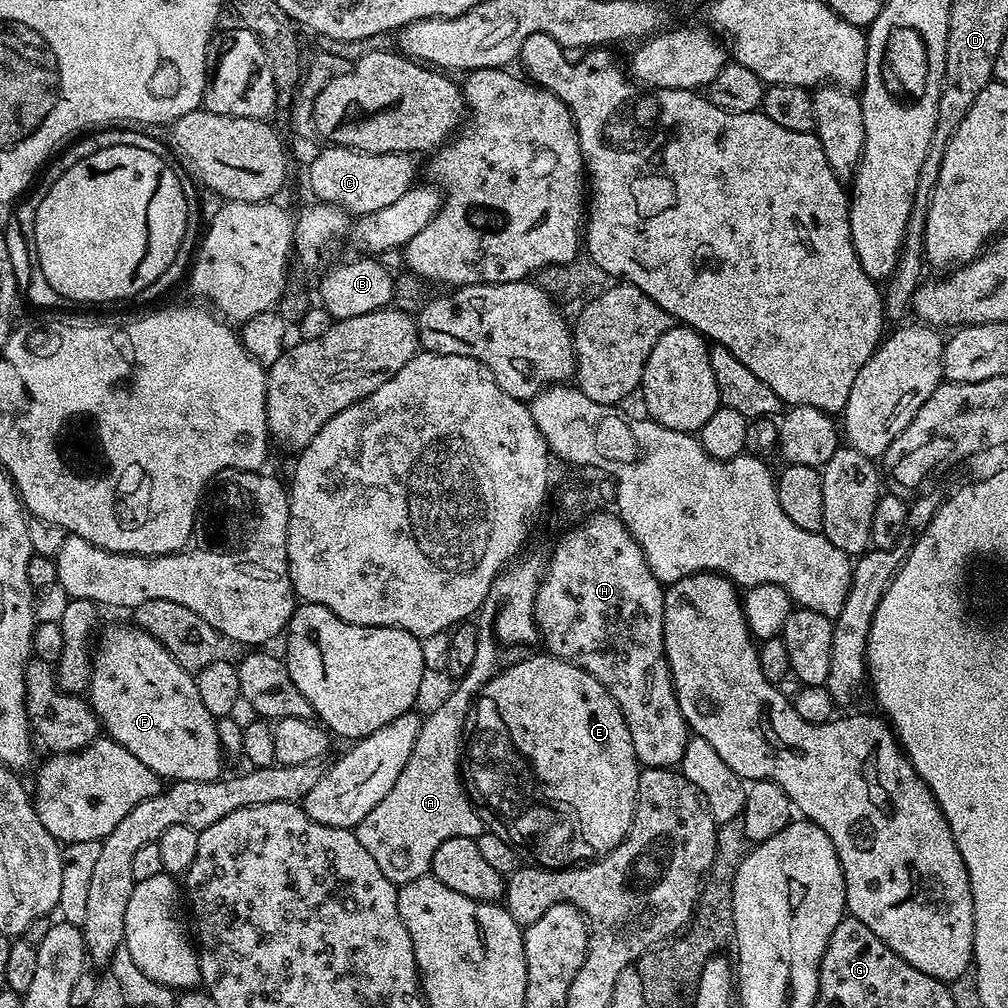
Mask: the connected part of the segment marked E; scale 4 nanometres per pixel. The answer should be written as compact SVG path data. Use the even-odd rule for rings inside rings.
M537 654L502 670L484 689L492 692L492 696L496 696L496 704L500 704L500 712L504 712L504 720L508 720L508 728L512 728L512 736L516 736L516 744L520 744L520 748L524 748L524 752L528 752L528 756L532 756L532 760L536 760L536 772L540 772L540 776L544 776L542 783L548 784L546 791L552 792L552 796L560 796L560 801L565 806L573 806L580 811L581 824L584 824L584 836L595 849L614 851L624 841L632 825L636 809L636 795L638 794L638 778L642 771L642 765L634 754L634 742L630 738L626 718L622 714L618 702L614 702L614 698L606 690L606 686L602 686L602 682L598 682L598 678L594 678L594 674L590 674L570 662L560 660L551 654Z

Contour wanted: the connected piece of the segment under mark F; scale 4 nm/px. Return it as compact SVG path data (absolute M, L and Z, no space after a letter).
M124 624L99 633L86 699L107 739L126 746L161 781L221 779L226 753L220 746L217 717L202 706L193 673L187 672L150 634Z

